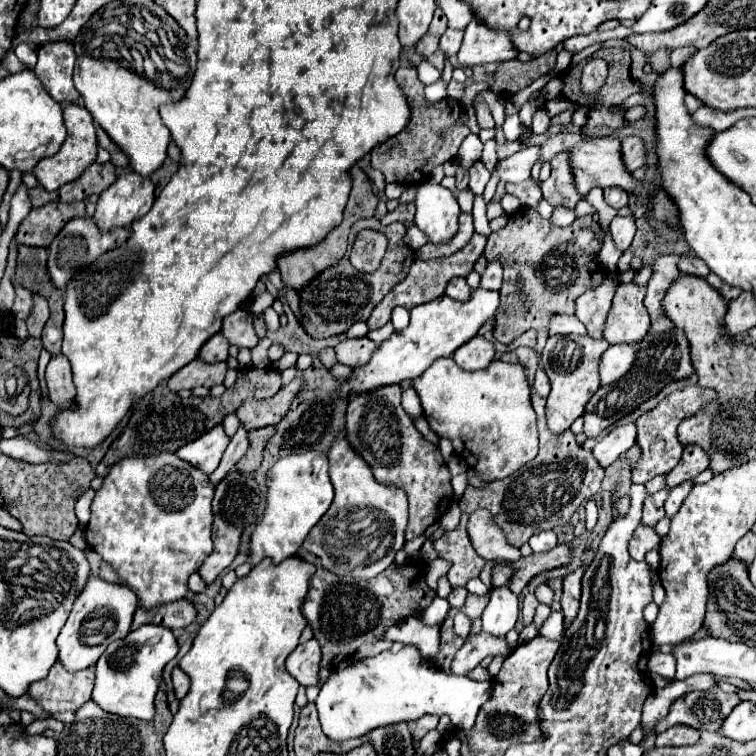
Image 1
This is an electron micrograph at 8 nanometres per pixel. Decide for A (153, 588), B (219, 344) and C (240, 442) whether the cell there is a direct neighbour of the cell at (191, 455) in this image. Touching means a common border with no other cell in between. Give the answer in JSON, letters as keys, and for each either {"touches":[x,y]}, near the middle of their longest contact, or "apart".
{"A":{"touches":[191,464]},"B":"apart","C":{"touches":[221,457]}}

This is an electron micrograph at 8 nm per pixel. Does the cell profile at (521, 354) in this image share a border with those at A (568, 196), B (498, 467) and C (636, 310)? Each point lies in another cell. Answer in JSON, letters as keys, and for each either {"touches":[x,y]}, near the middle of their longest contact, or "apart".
{"A":"apart","B":{"touches":[522,366]},"C":"apart"}

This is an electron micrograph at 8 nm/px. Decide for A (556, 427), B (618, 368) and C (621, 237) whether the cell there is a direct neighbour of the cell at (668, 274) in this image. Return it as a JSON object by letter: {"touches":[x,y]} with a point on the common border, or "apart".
{"A":{"touches":[589,399]},"B":{"touches":[624,374]},"C":"apart"}

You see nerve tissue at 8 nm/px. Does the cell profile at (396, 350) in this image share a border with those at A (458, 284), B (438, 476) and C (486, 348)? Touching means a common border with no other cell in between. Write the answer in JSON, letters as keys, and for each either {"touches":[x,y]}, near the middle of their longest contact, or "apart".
{"A":{"touches":[459,300]},"B":{"touches":[375,389]},"C":{"touches":[463,343]}}

